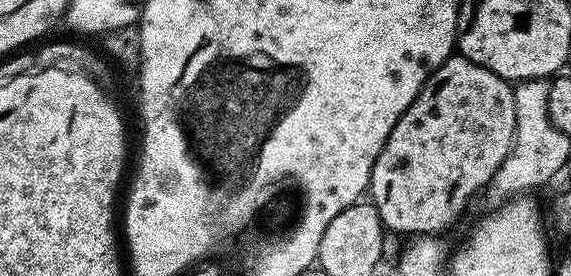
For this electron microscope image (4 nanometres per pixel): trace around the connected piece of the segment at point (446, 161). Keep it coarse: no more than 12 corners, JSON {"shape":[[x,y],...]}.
{"shape":[[448,56],[367,189],[405,238],[444,233],[513,151],[514,85]]}

